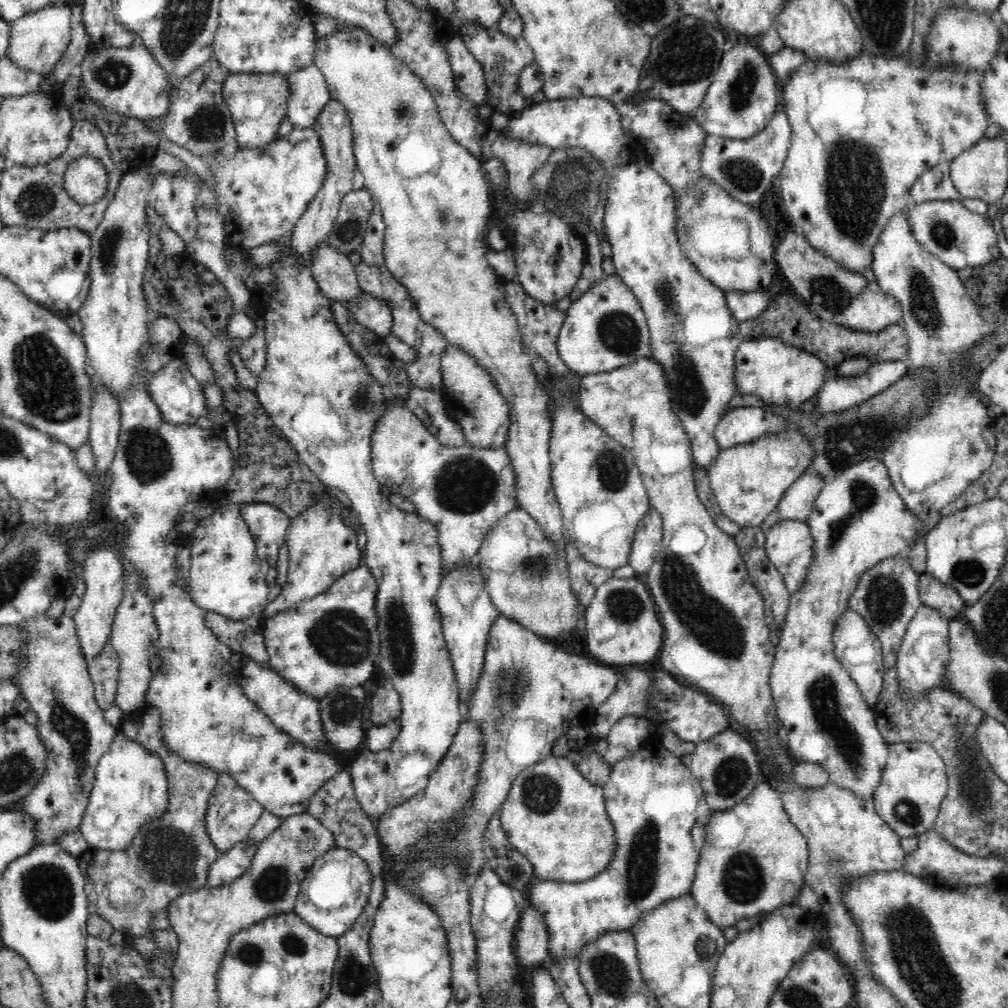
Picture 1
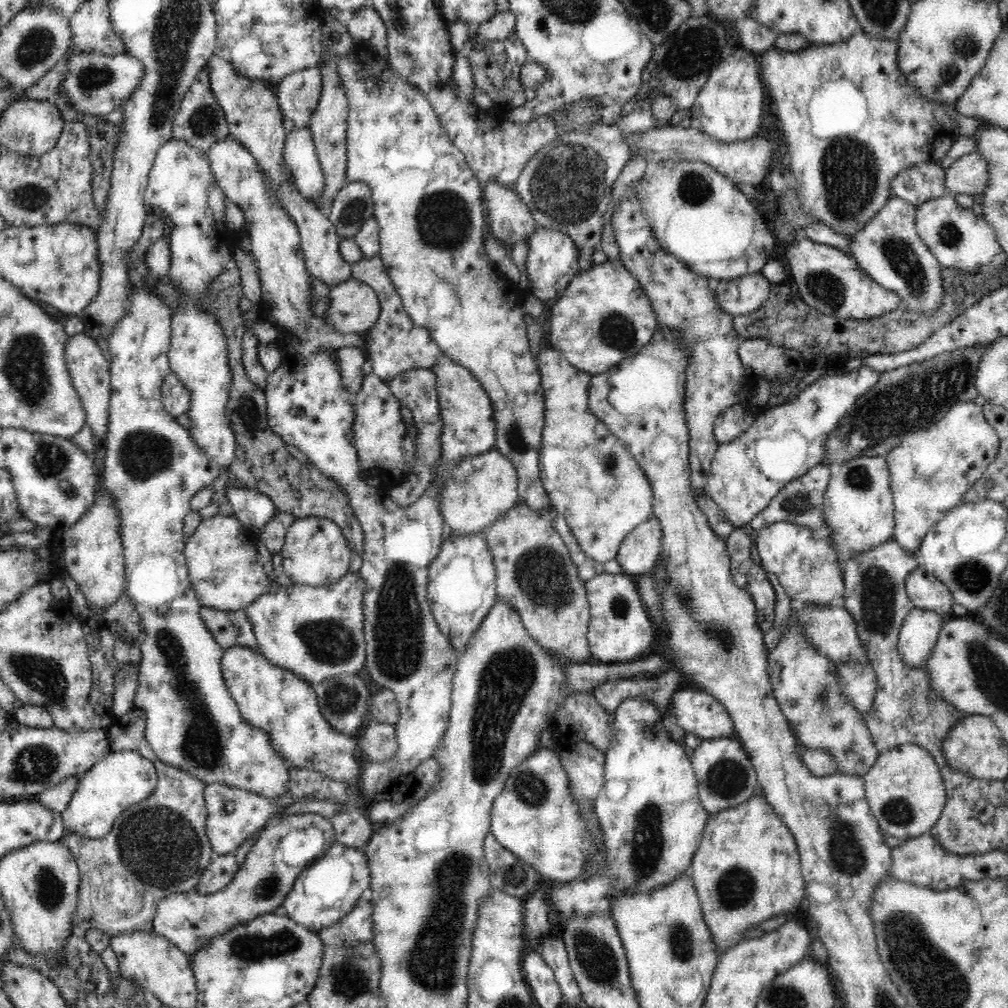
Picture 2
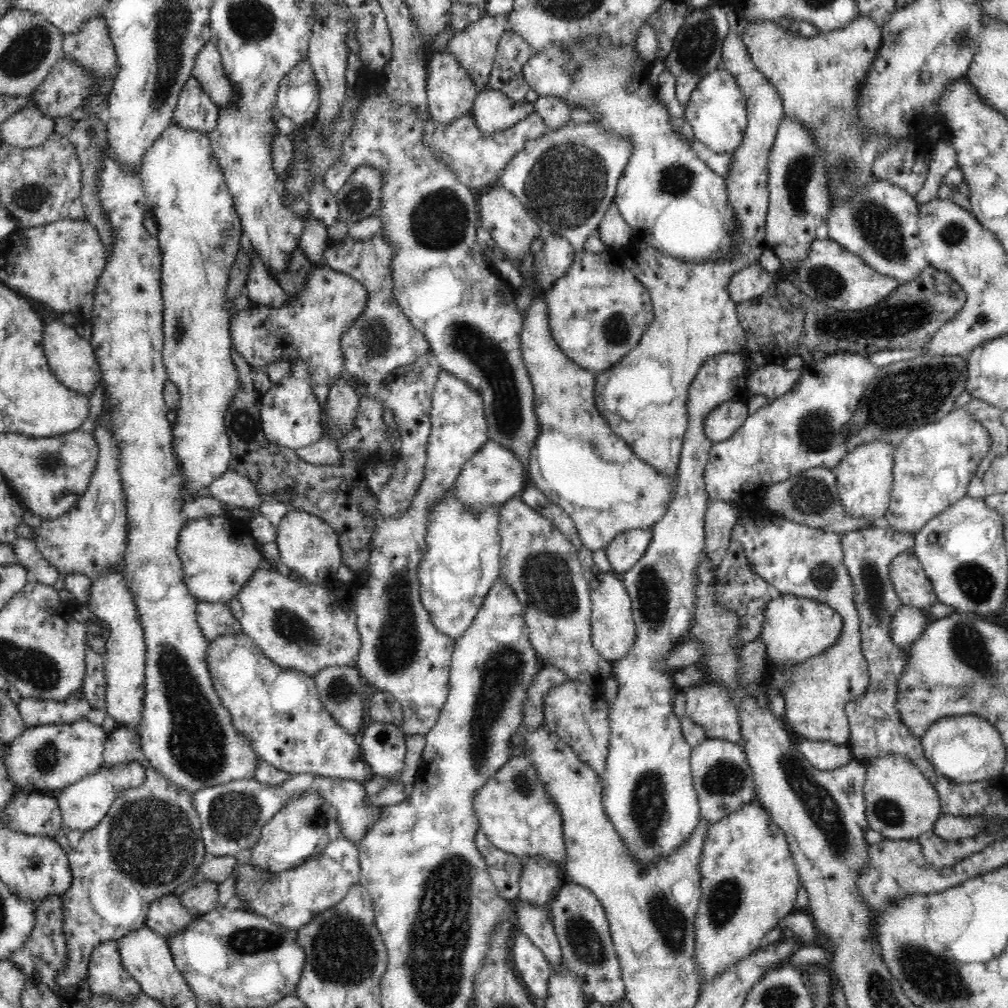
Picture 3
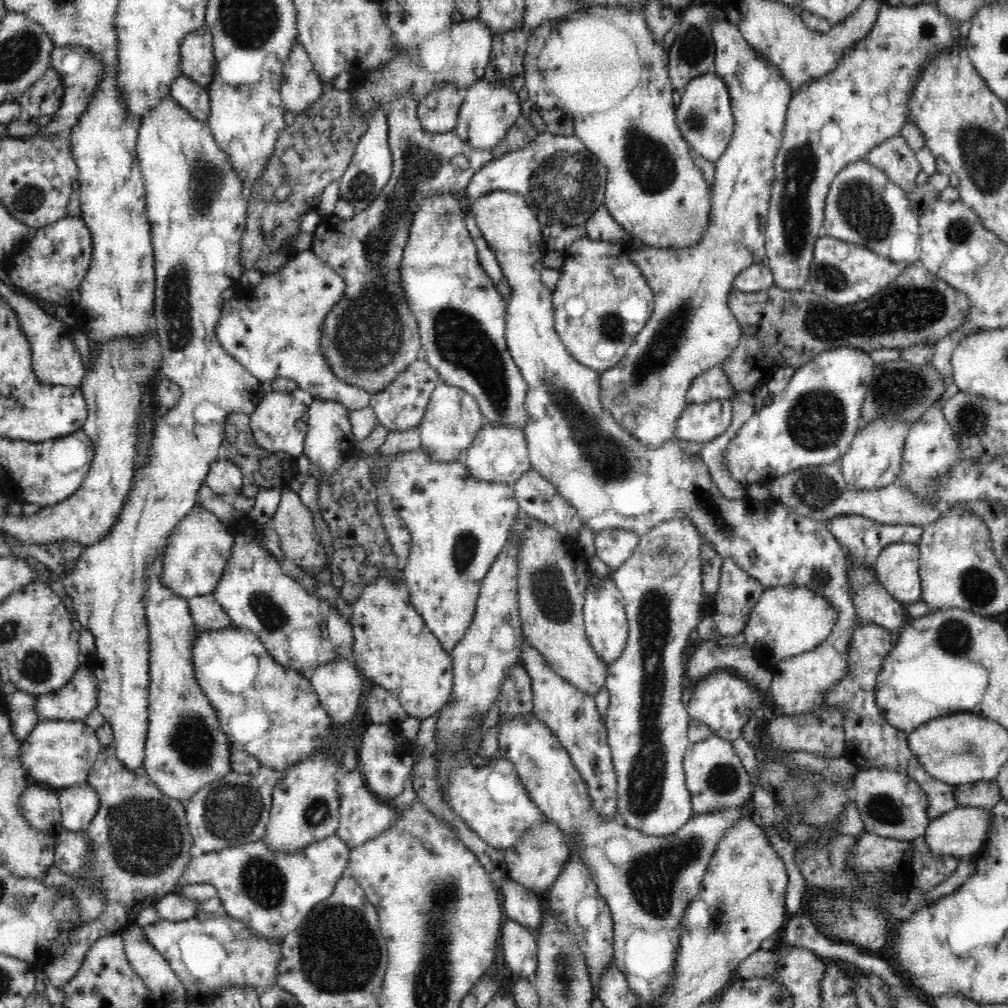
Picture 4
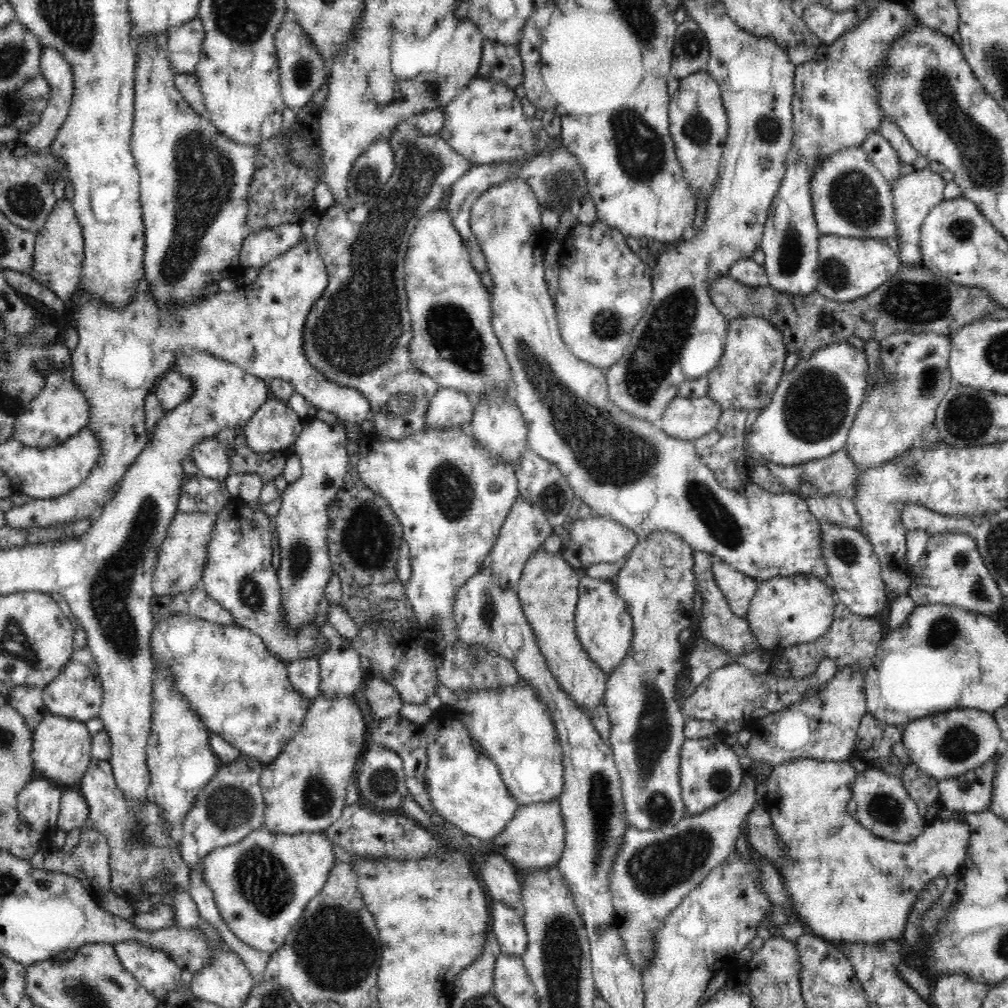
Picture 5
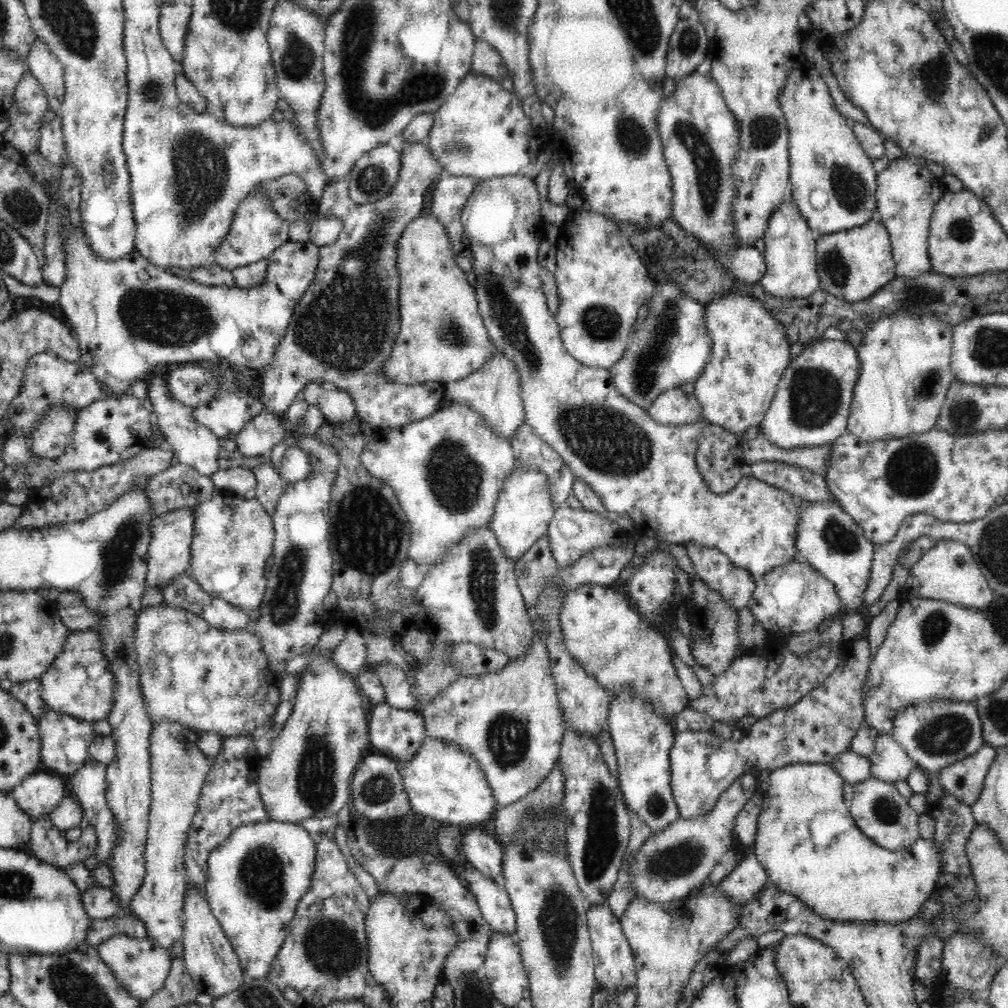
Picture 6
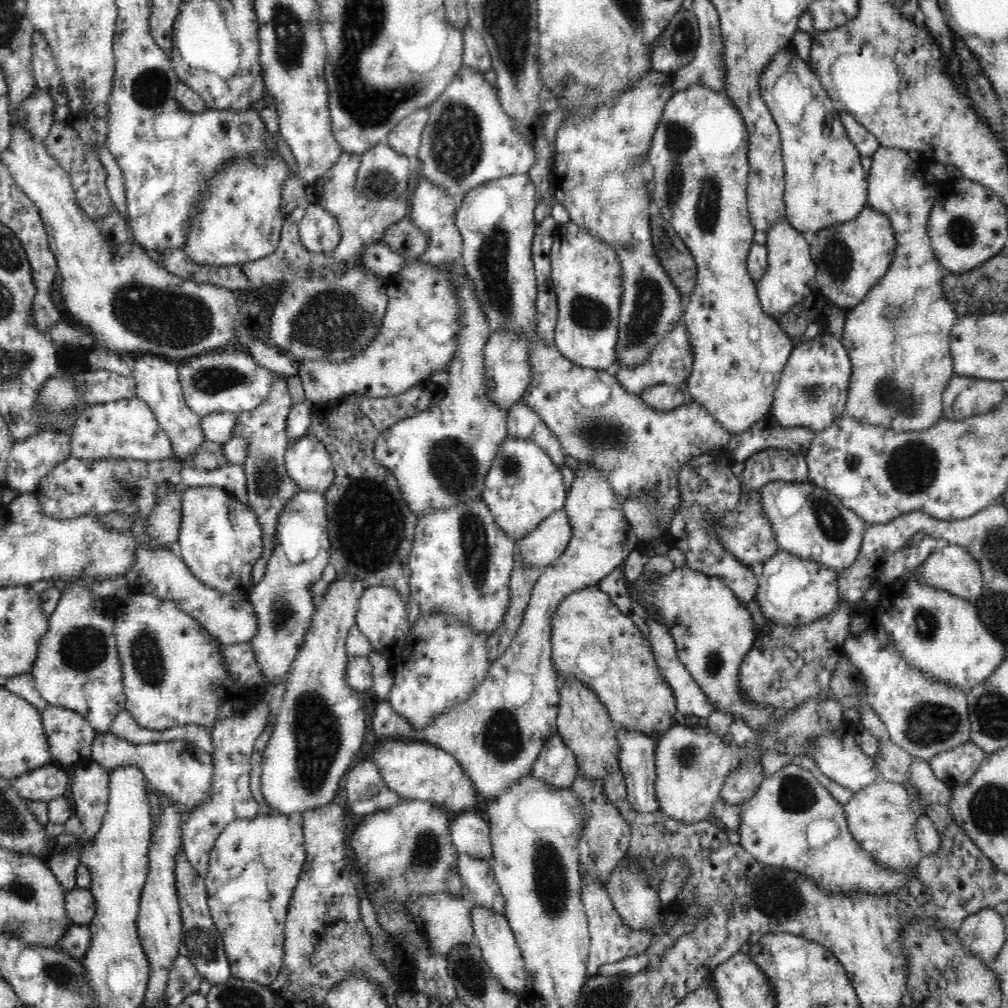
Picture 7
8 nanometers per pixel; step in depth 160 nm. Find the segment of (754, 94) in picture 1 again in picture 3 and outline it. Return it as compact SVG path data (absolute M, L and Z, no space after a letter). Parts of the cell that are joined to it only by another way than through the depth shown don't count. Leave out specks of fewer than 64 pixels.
M723 65L707 73L694 88L685 106L685 119L692 126L696 140L716 154L731 153L740 146L748 124L745 96Z

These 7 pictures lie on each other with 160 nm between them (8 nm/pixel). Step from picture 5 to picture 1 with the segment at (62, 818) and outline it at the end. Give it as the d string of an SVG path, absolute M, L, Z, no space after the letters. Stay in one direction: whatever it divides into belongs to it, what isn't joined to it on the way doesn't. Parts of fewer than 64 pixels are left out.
M118 733L108 752L98 760L92 796L80 830L92 850L116 852L116 849L127 849L144 823L162 818L169 807L169 800L164 761L138 742Z

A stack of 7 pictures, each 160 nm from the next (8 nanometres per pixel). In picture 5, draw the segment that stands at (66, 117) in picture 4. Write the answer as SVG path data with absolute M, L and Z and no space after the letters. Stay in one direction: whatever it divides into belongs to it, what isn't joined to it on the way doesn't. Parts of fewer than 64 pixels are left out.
M43 46L41 48L40 70L42 76L50 85L50 98L47 107L41 112L40 120L37 124L32 125L32 128L26 132L20 132L19 140L25 144L32 152L42 152L53 143L57 137L58 131L65 123L68 111L73 99L73 74L72 67L66 62L61 52L55 48Z

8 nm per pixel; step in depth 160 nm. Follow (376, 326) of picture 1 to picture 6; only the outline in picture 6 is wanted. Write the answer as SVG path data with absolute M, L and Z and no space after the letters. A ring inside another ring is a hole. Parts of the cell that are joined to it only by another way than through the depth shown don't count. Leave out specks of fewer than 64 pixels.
M70 212L69 222L72 222L71 229L63 234L66 238L66 280L60 286L59 305L68 324L76 331L78 347L82 353L80 363L88 367L99 382L106 384L110 396L114 397L131 394L131 385L137 380L152 378L158 364L225 364L240 371L243 368L267 367L292 320L294 307L306 289L310 288L310 284L314 284L318 272L320 247L309 241L289 241L269 257L267 276L262 285L246 289L199 284L193 279L184 280L157 268L136 249L130 257L116 261L103 260L92 251L76 213ZM252 337L260 348L254 363L244 356L244 344ZM311 383L303 391L310 405L316 405L326 420L339 423L357 415L354 399L346 392L325 384Z

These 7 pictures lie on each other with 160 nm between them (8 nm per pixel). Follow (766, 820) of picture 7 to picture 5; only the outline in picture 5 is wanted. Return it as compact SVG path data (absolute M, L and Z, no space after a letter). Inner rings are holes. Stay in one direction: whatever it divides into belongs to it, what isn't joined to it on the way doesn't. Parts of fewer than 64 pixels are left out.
M800 758L797 760L788 761L785 764L780 764L772 769L768 778L768 798L765 799L764 805L770 811L771 823L773 829L776 831L778 838L783 842L786 850L786 862L778 862L774 866L781 874L783 887L789 895L789 902L793 905L794 912L798 914L799 919L808 927L808 930L814 935L822 937L826 941L838 940L838 942L849 943L870 943L876 944L884 942L885 940L895 940L903 936L905 926L907 924L908 916L912 912L912 906L919 903L918 894L926 888L926 884L934 878L940 878L940 876L952 876L958 873L968 856L969 852L969 838L970 827L967 822L958 818L952 818L952 820L940 820L936 818L931 824L928 824L925 829L912 841L906 843L894 842L892 840L886 840L882 837L876 836L871 830L864 828L855 815L850 814L846 809L848 801L853 798L853 787L856 781L857 772L853 769L852 765L848 761L829 762L818 761L812 758ZM838 826L838 834L836 836L828 836L828 828L836 828ZM846 826L846 832L840 832L840 828Z

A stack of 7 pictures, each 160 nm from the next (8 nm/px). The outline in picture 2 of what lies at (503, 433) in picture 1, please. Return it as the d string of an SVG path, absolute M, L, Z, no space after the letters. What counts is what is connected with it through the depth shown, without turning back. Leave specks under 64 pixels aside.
M447 356L434 362L439 409L443 422L441 460L456 462L468 456L486 452L496 442L496 421L488 393L484 391L470 370L452 362Z

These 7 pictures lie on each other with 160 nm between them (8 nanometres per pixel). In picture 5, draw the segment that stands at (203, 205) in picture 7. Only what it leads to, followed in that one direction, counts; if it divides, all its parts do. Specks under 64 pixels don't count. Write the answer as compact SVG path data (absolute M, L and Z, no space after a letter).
M285 222L274 228L249 231L244 237L240 261L244 268L262 268L300 244L302 229L299 223Z

